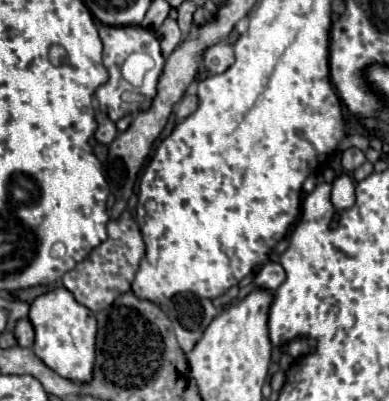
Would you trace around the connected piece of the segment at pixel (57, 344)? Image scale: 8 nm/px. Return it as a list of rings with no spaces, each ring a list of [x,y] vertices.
[[[59,287],[39,295],[29,307],[29,321],[35,329],[33,351],[49,369],[53,369],[57,375],[65,379],[73,379],[79,383],[91,381],[97,323],[95,323],[95,315],[85,305],[77,303],[69,289]]]

